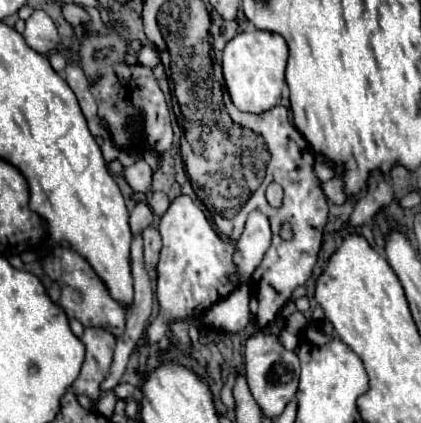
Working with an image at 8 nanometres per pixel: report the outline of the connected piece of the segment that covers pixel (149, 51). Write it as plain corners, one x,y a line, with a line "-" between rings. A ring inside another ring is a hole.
145,44
141,48
141,52
139,52
139,64
153,70
153,68
157,68
161,64
161,58
159,58
159,54
157,54
157,50
153,46
147,46

